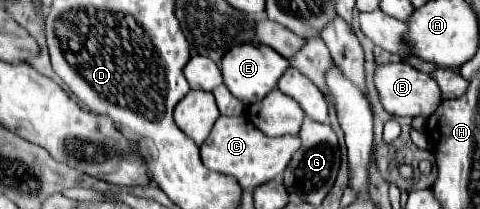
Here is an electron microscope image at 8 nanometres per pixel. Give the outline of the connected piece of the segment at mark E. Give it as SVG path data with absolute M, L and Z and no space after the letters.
M244 43L244 45L234 45L220 63L224 85L238 97L242 103L250 105L256 101L262 101L278 83L278 79L284 75L284 71L290 67L288 59L284 59L280 53L274 49L260 45L260 43Z

